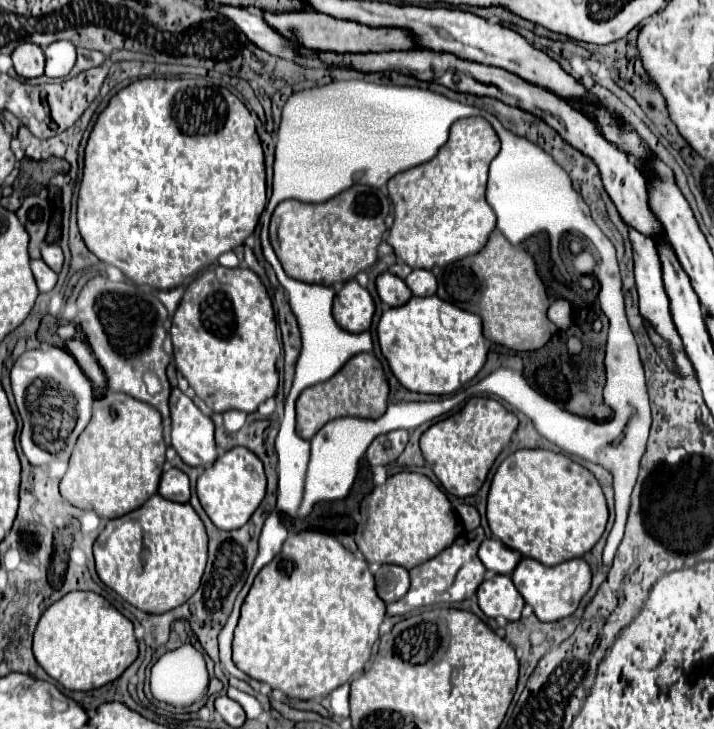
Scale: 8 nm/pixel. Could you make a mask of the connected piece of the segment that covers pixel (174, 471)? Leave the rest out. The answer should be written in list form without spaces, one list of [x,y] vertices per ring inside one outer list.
[[[170,468],[168,472],[162,474],[158,494],[172,500],[172,502],[188,502],[190,500],[190,480],[188,480],[188,476],[178,468]]]

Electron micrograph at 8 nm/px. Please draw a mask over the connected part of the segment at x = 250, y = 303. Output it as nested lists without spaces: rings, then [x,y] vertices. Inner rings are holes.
[[[224,268],[208,270],[202,278],[196,278],[188,284],[186,294],[172,318],[170,328],[172,344],[174,344],[174,360],[178,372],[188,380],[196,396],[212,410],[212,412],[228,412],[242,410],[246,414],[256,412],[262,402],[272,398],[278,390],[278,358],[282,354],[282,346],[278,340],[276,316],[272,308],[272,300],[266,292],[262,280],[248,268]],[[204,288],[214,288],[206,294]]]

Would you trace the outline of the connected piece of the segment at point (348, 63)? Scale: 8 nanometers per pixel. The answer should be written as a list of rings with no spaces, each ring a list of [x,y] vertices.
[[[300,46],[296,52],[302,58],[318,58],[326,66],[336,66],[336,68],[350,68],[350,70],[358,70],[358,72],[382,72],[382,70],[402,72],[402,74],[414,76],[418,80],[442,84],[442,86],[446,86],[450,90],[456,90],[456,92],[470,92],[470,94],[476,94],[476,96],[492,96],[496,100],[502,100],[504,104],[524,108],[526,112],[534,112],[536,116],[546,120],[546,124],[550,124],[566,142],[570,142],[574,148],[578,148],[580,152],[584,152],[586,156],[590,156],[596,162],[606,192],[610,194],[610,198],[614,200],[620,216],[624,218],[624,222],[630,228],[638,230],[644,236],[650,236],[652,240],[654,240],[654,232],[662,232],[660,220],[656,220],[654,212],[650,210],[646,178],[642,176],[640,168],[624,152],[620,152],[616,146],[606,142],[602,138],[602,134],[598,132],[598,128],[592,124],[592,120],[582,116],[572,106],[564,104],[564,100],[560,100],[552,92],[548,92],[544,88],[538,88],[534,84],[526,84],[526,80],[522,80],[520,76],[514,76],[512,72],[506,72],[506,70],[494,68],[494,66],[484,66],[484,64],[460,60],[452,54],[438,54],[438,52],[430,52],[430,50],[418,50],[418,48],[410,50],[410,52],[382,52],[382,54],[380,52],[378,54],[346,52],[346,54],[334,54],[334,52],[310,52],[308,48]]]

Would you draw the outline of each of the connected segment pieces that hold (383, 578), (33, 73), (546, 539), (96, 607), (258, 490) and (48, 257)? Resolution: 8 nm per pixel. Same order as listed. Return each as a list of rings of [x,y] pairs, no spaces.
[[[384,564],[376,572],[376,592],[384,602],[394,602],[408,592],[408,570],[394,564]]]
[[[20,44],[14,52],[12,52],[12,60],[14,60],[14,70],[18,72],[18,76],[22,78],[38,78],[44,74],[44,52],[40,46],[36,44]]]
[[[534,448],[514,452],[498,466],[488,494],[486,518],[492,534],[506,546],[518,550],[522,556],[540,560],[546,566],[556,566],[570,558],[582,558],[594,548],[606,530],[608,506],[598,480],[588,468],[572,462],[564,454]]]
[[[68,592],[42,614],[34,632],[34,656],[38,664],[66,690],[94,690],[116,680],[138,658],[138,640],[132,622],[106,598],[96,592]]]
[[[248,448],[228,450],[198,478],[200,504],[220,530],[242,528],[250,520],[254,510],[260,506],[264,494],[266,494],[264,466],[258,460],[258,456]]]
[[[42,244],[42,258],[44,262],[54,270],[54,272],[60,272],[62,270],[62,264],[64,264],[64,254],[62,254],[62,248],[58,244]]]

